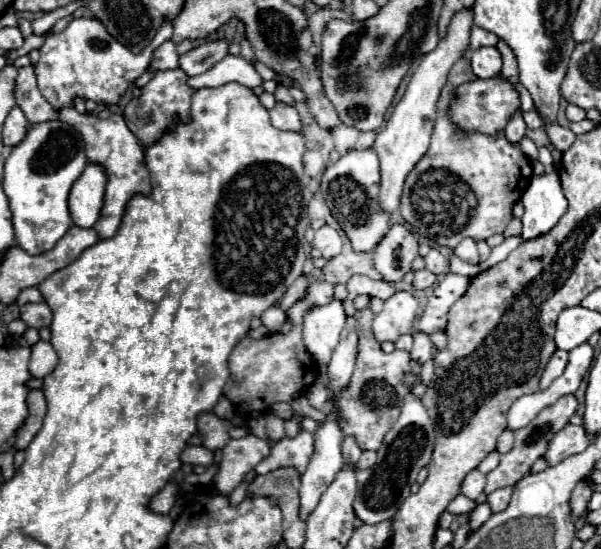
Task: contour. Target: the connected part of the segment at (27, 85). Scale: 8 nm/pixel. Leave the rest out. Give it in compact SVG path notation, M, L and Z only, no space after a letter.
M24 66L18 70L16 78L16 104L22 108L28 122L46 122L58 118L58 112L46 102L36 86L34 66Z

